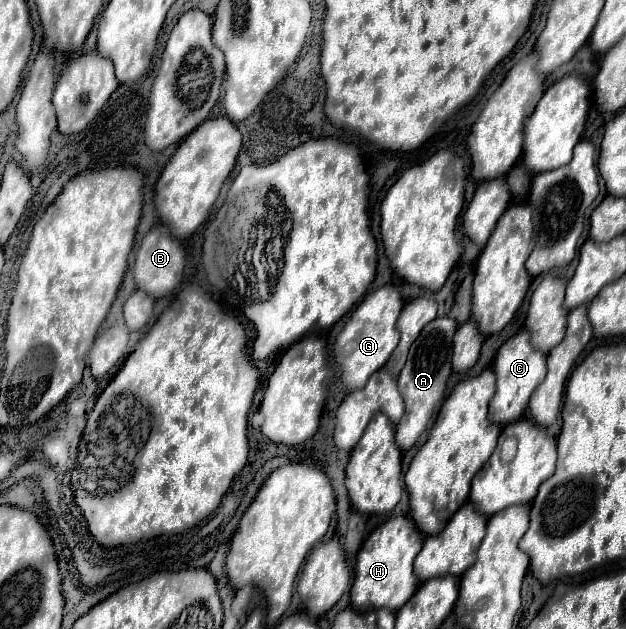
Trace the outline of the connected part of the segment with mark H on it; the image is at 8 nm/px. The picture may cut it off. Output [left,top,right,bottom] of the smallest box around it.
[350,516,424,612]

